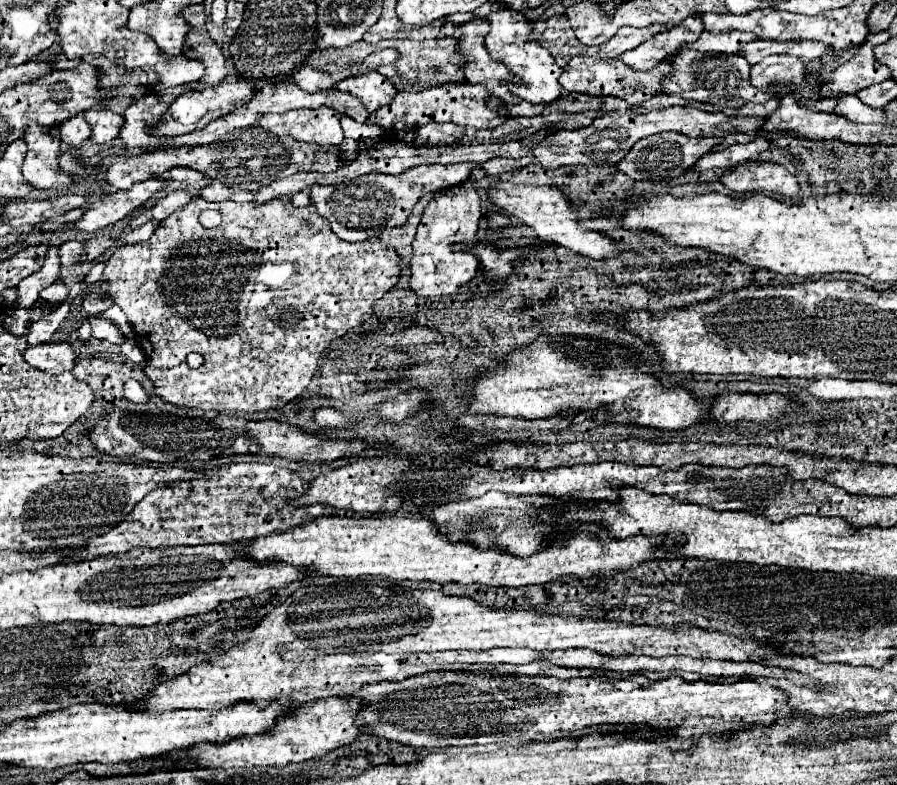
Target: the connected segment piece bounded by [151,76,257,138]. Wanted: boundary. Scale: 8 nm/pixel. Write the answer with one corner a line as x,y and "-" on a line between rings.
241,76
235,82
223,82
223,84
217,84
217,86
207,86
203,90
191,90
191,92
179,96
171,104
171,108
163,114
161,122
151,132
155,136
169,136
171,138
171,136
181,136
181,134
189,134
189,132
201,130
213,118
229,114
235,108
239,108
245,102
249,102
255,92
257,92
257,80
253,80
253,78
241,78

